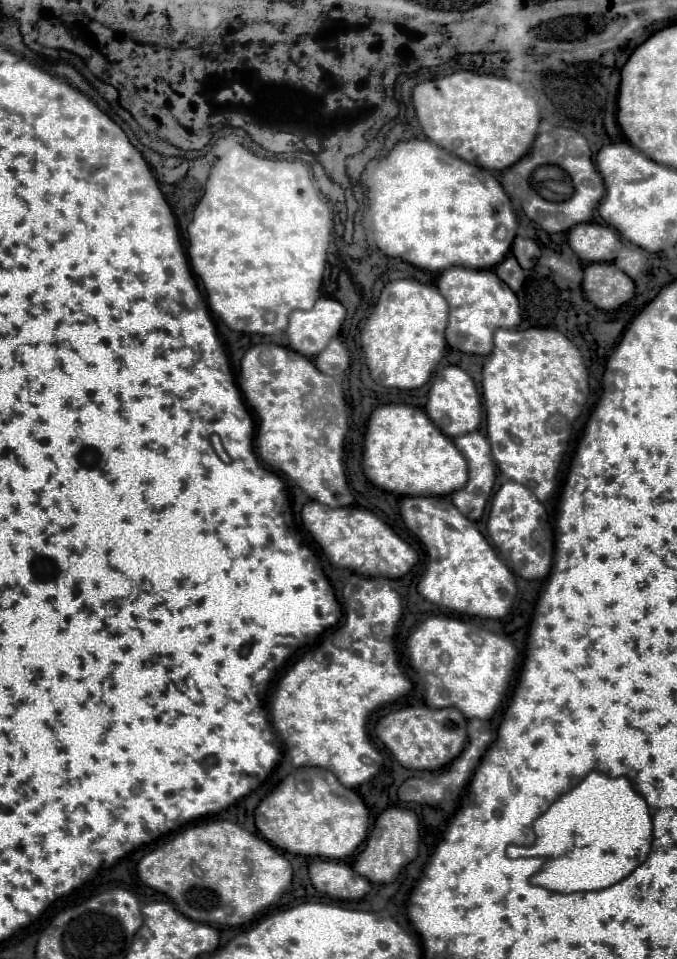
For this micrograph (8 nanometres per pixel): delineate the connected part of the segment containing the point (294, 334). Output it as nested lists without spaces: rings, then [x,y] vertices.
[[[321,297],[313,309],[291,313],[287,327],[289,347],[305,357],[315,357],[339,333],[343,321],[345,307],[335,299]]]

